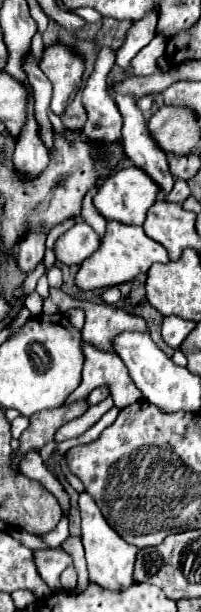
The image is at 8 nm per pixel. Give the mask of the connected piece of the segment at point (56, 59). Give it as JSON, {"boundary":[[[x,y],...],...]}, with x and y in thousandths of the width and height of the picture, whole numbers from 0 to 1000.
{"boundary":[[[289,67],[219,80],[199,113],[269,139],[269,158],[249,178],[279,188],[308,188],[408,139],[418,93],[348,83],[318,70]]]}

